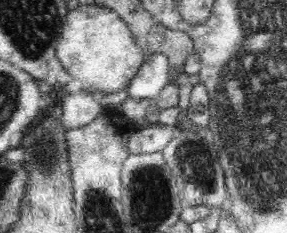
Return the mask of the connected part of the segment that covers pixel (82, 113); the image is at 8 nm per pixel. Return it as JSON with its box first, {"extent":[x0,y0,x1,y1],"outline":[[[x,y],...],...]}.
{"extent":[59,90,104,129],"outline":[[[82,90],[64,97],[59,107],[59,118],[65,129],[79,129],[89,125],[104,109],[93,94]]]}

